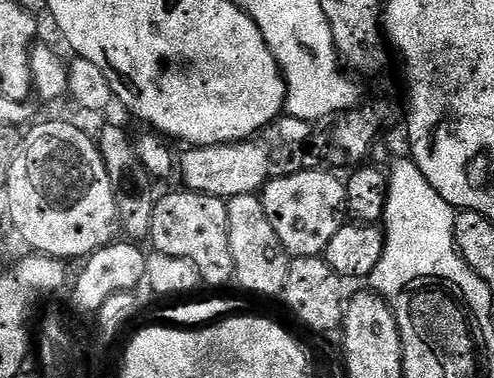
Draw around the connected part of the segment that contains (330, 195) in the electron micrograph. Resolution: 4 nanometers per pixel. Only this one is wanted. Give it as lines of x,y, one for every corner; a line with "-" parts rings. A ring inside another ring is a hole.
325,170
294,171
279,179
270,177
261,189
264,214
268,216
276,237
280,237
280,245
284,245
286,254
293,258
321,256
347,214
345,182
337,179
333,170

